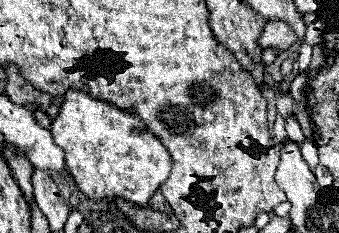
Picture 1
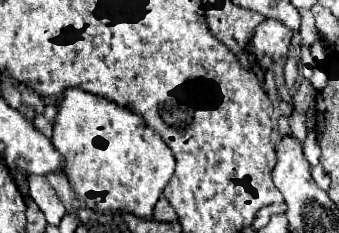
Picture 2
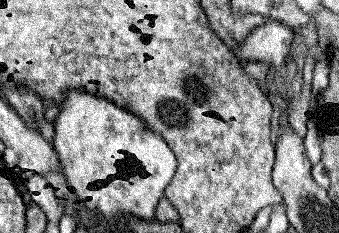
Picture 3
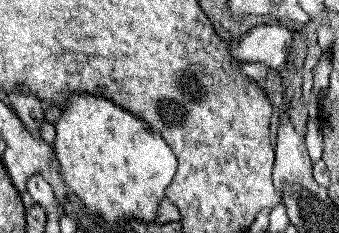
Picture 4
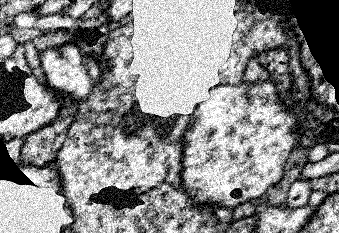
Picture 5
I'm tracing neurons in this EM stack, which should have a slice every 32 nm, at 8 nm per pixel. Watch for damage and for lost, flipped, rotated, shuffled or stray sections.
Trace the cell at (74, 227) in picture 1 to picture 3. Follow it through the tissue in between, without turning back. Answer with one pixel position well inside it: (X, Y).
(67, 225)

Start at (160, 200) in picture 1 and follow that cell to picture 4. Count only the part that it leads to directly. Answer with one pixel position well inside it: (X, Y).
(168, 212)

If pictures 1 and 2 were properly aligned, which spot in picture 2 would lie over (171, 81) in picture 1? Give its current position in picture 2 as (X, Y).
(172, 77)

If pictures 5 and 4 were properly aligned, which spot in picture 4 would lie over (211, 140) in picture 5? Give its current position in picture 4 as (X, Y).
(127, 142)

